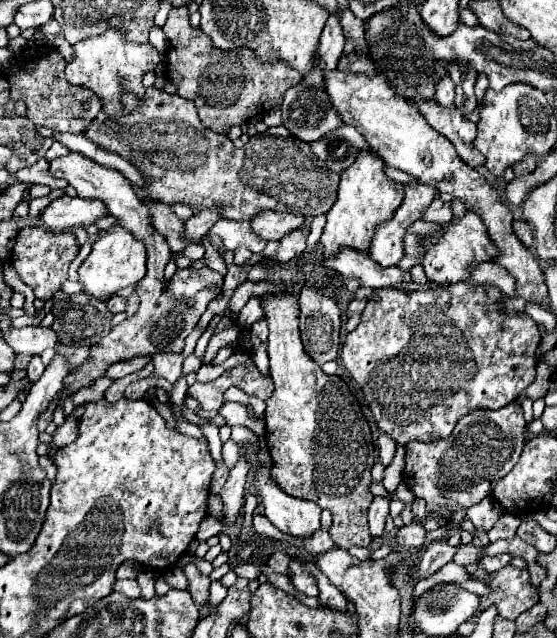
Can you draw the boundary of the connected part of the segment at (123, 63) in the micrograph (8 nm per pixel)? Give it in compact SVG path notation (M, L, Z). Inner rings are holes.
M106 30L100 36L92 36L88 40L74 44L72 48L74 48L76 58L72 64L66 66L68 84L92 90L100 98L102 110L106 112L108 118L116 118L116 116L124 114L124 108L122 108L124 92L128 92L140 100L144 98L142 78L146 72L156 70L156 66L160 64L160 54L150 44L126 42L122 30Z

